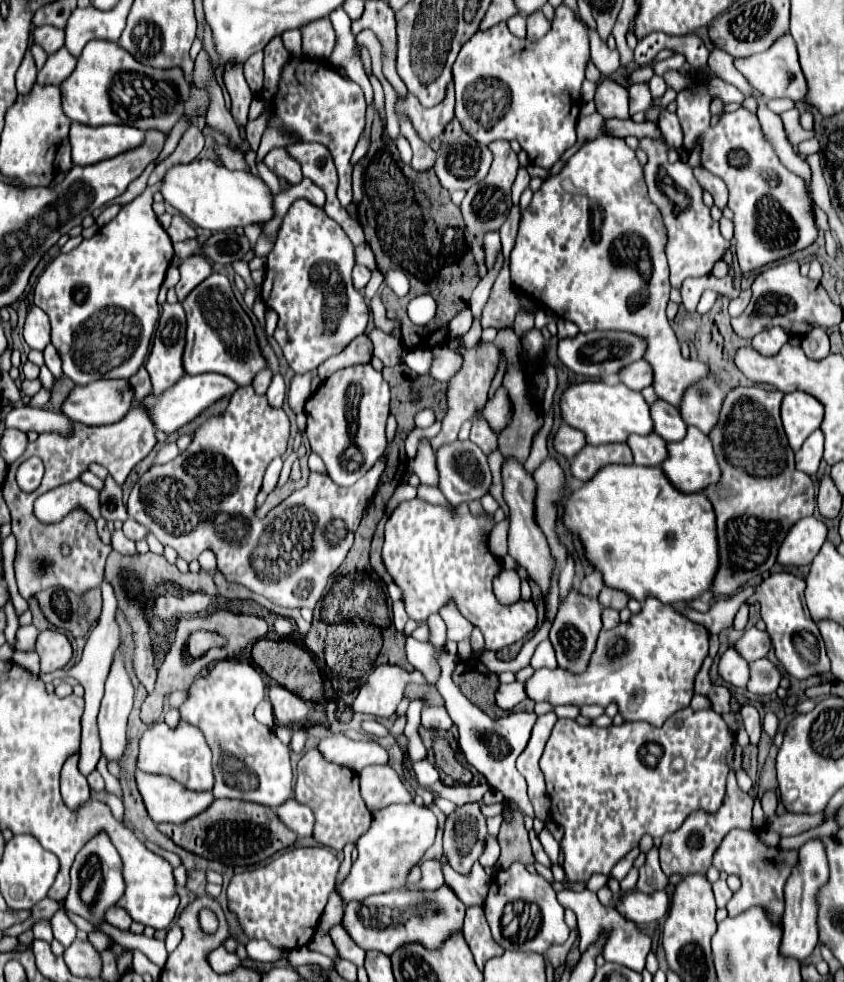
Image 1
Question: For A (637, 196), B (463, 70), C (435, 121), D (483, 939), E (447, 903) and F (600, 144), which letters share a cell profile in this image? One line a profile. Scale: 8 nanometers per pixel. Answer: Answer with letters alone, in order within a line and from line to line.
A F
B
C
D
E

